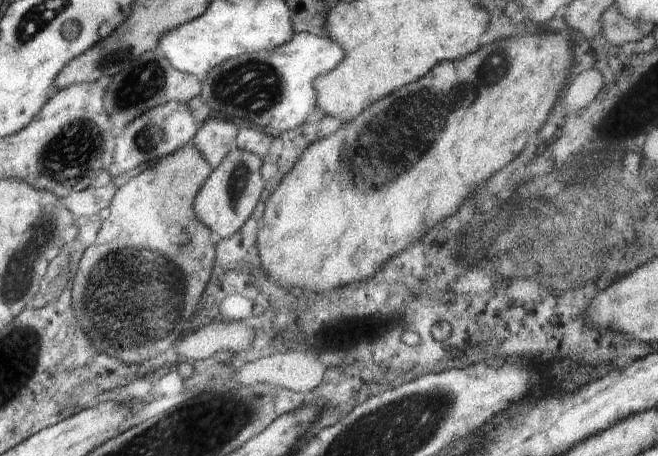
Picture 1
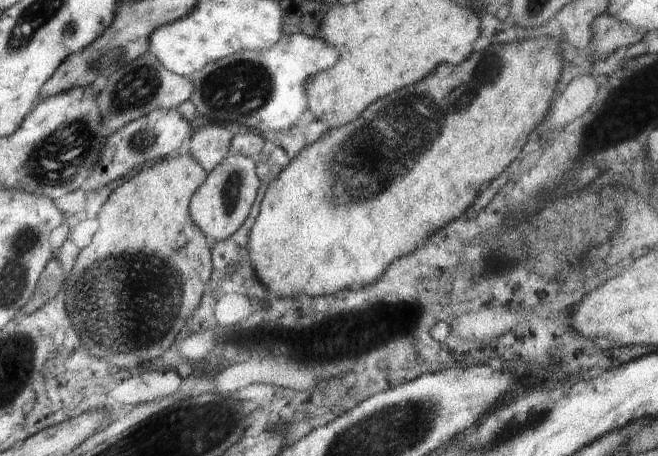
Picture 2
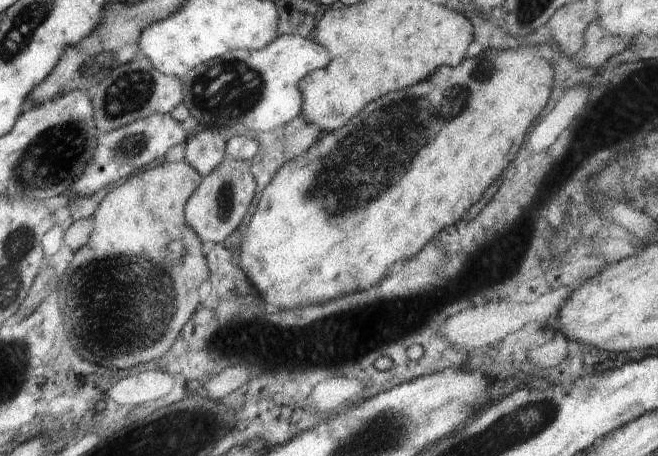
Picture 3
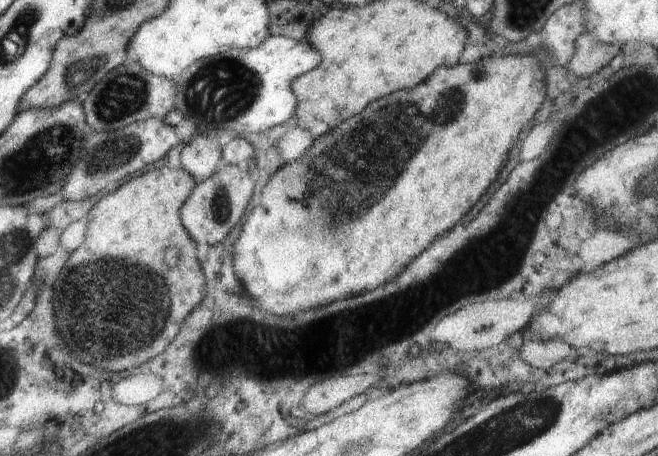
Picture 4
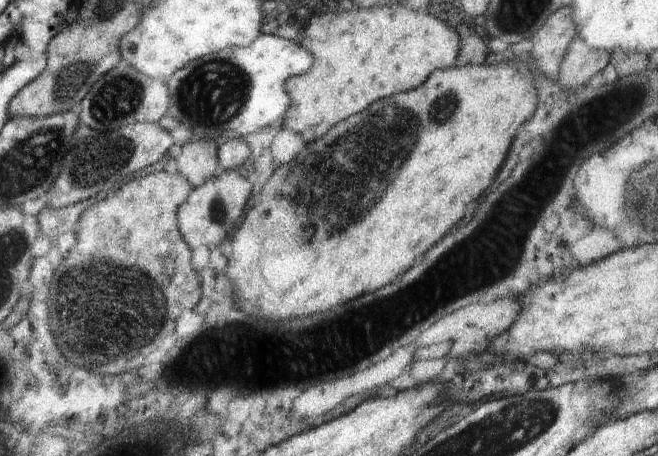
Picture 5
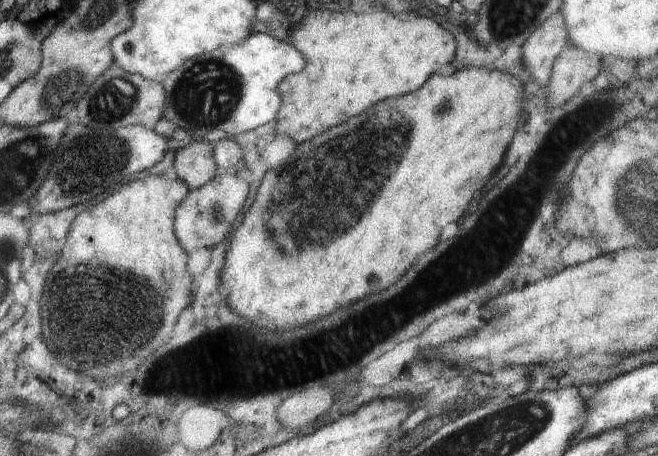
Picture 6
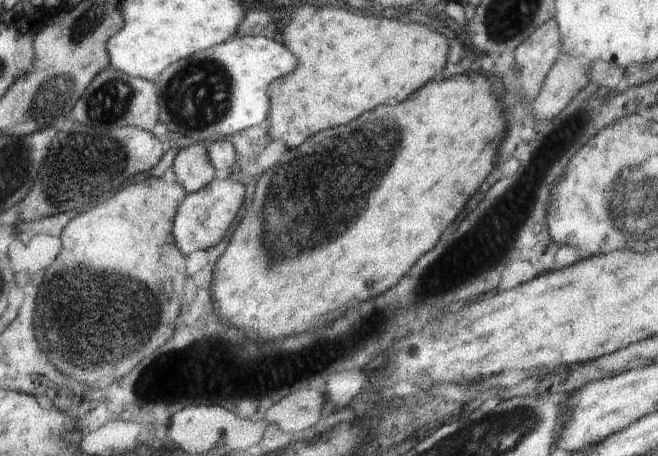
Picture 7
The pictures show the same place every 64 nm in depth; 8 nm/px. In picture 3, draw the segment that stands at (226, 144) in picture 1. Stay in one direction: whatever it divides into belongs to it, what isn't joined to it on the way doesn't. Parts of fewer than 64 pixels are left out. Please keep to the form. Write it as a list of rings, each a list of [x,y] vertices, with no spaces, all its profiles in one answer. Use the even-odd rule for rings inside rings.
[[[206,128],[187,141],[185,161],[202,177],[208,176],[225,158],[227,132]]]

